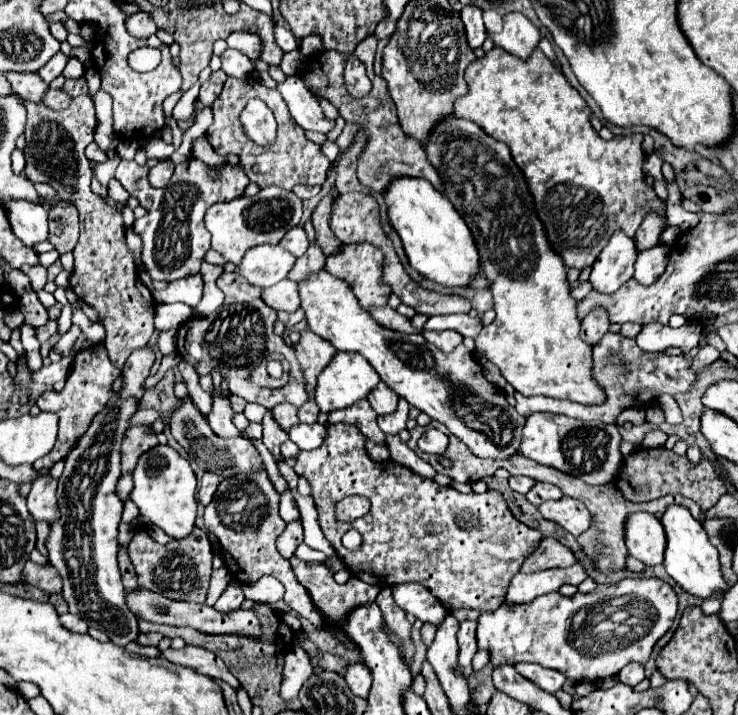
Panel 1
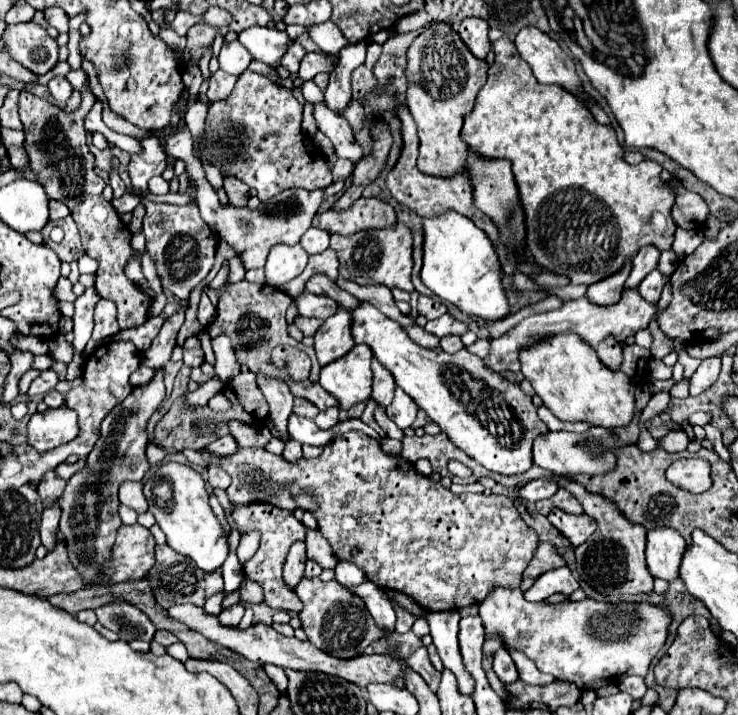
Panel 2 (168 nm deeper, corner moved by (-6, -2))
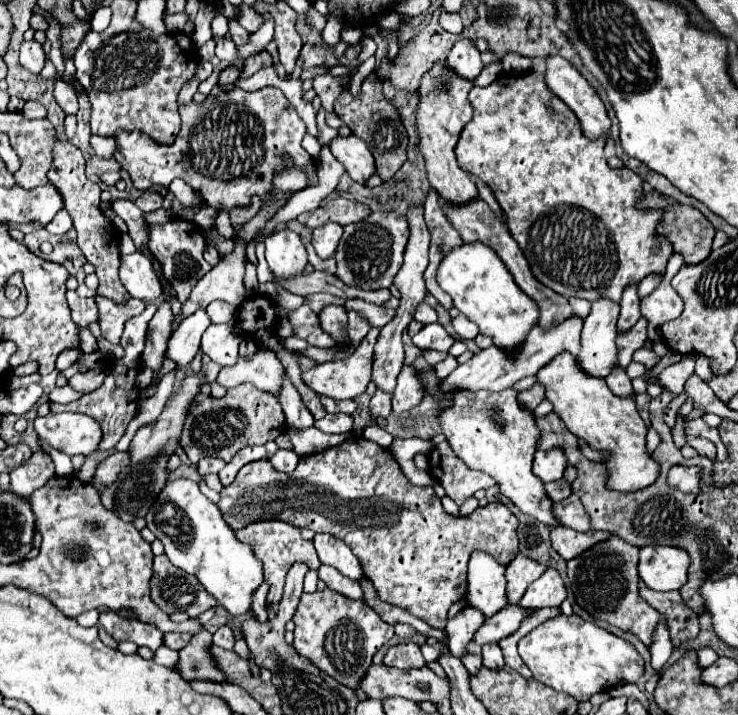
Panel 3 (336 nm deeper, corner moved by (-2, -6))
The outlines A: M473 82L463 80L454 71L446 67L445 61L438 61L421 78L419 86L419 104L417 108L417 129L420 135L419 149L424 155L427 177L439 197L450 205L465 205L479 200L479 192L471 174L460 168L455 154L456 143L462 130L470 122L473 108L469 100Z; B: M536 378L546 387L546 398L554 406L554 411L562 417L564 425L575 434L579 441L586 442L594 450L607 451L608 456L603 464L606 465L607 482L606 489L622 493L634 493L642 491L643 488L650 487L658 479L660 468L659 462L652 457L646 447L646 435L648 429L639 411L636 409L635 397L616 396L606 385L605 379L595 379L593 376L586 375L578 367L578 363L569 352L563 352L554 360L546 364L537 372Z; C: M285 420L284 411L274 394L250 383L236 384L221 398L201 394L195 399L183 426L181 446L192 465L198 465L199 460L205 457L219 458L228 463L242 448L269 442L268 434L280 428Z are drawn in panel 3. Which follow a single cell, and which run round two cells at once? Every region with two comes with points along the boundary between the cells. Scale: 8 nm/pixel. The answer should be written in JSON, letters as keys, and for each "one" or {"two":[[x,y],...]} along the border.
{"A":"one","B":"one","C":"one"}

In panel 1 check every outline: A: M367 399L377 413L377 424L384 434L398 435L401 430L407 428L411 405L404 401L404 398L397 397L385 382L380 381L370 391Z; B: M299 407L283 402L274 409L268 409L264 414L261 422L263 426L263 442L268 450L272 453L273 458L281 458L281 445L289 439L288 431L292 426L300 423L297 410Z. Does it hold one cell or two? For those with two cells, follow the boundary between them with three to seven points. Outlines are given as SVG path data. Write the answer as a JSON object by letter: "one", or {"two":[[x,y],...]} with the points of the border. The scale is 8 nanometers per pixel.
{"A":{"two":[[399,398],[396,407],[391,412],[377,415]]},"B":{"two":[[271,409],[270,411],[275,421],[287,431]]}}

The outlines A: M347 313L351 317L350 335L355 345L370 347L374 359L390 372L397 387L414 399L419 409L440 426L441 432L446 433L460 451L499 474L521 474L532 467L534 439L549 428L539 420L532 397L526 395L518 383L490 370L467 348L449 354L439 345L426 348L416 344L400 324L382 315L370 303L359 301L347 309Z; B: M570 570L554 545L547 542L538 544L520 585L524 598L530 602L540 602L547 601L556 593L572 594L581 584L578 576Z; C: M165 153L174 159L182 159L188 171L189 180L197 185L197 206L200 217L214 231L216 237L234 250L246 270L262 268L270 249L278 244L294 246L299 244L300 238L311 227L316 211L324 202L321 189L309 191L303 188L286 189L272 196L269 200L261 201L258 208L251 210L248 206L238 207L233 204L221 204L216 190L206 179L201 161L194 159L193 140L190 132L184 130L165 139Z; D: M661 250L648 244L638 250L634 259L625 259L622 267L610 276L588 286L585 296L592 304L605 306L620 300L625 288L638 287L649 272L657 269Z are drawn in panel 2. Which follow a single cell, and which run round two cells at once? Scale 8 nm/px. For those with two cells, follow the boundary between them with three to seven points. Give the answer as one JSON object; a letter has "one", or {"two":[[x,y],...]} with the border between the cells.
{"A":"one","B":{"two":[[566,566],[555,567],[552,570],[546,571],[530,587],[523,591]]},"C":"one","D":{"two":[[632,259],[631,269],[623,286],[624,289]]}}

